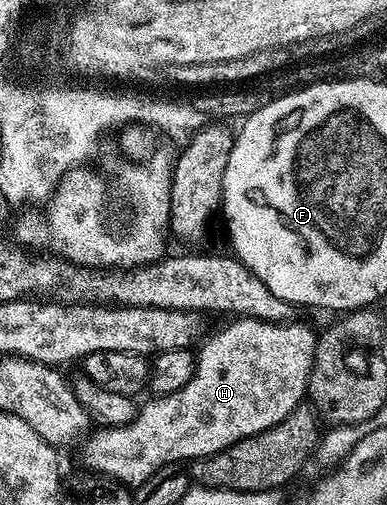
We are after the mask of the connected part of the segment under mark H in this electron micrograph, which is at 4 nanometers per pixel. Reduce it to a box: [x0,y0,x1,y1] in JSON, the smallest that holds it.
[85,317,317,489]

